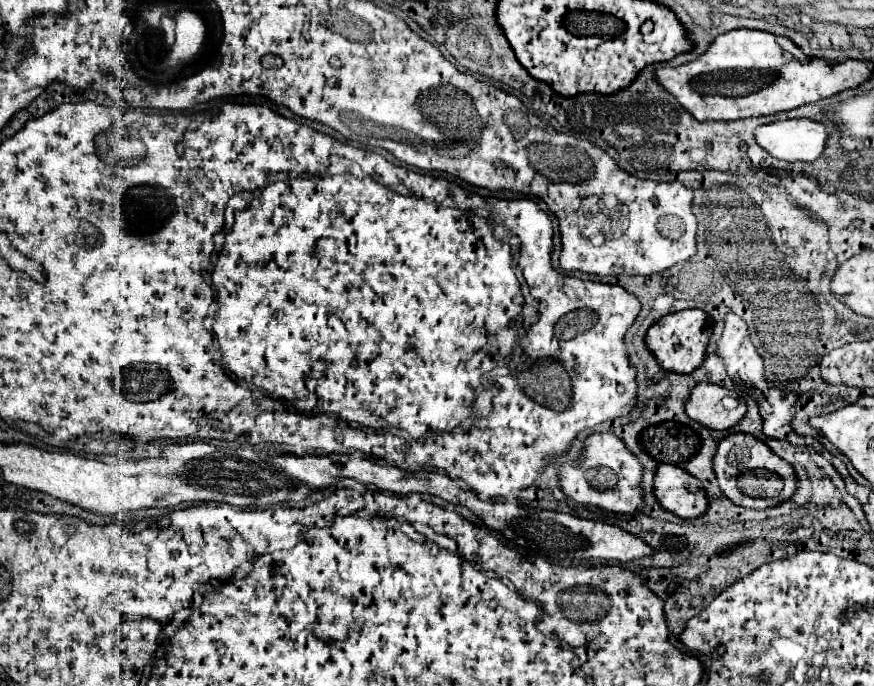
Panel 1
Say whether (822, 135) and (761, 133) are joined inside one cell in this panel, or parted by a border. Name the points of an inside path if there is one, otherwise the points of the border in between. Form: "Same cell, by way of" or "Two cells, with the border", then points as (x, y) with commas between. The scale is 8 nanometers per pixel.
Same cell, by way of (792, 136)

